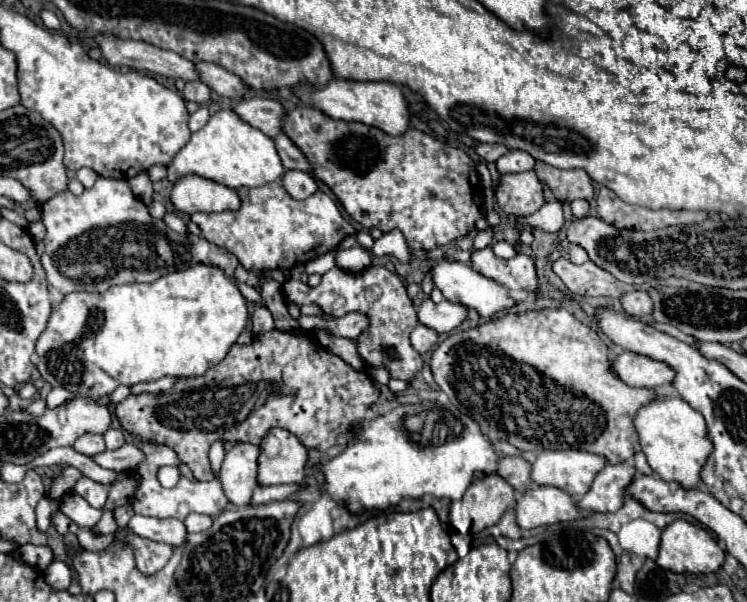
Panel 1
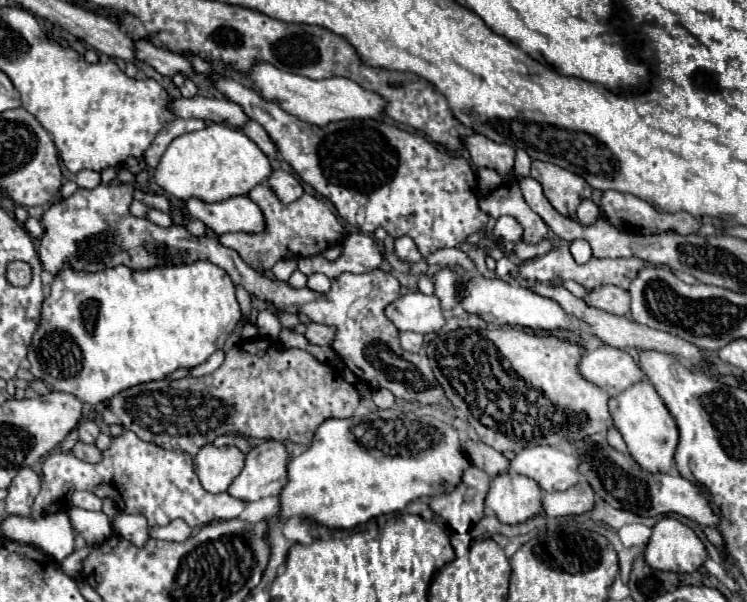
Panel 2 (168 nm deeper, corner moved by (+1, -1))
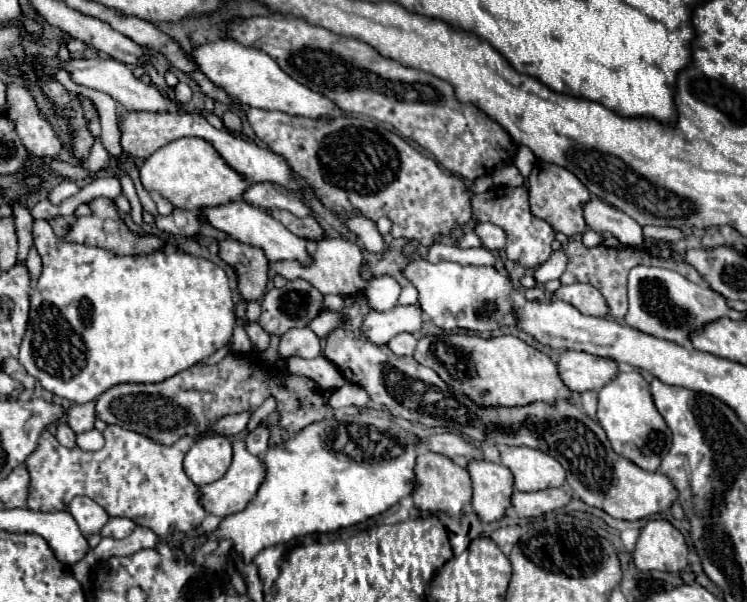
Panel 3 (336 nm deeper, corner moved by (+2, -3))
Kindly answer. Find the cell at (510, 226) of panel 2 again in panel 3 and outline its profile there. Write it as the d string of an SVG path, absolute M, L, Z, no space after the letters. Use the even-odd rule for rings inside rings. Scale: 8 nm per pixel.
M475 224L475 234L479 236L483 248L487 250L503 250L505 248L505 232L499 228L499 226L493 226L493 224Z

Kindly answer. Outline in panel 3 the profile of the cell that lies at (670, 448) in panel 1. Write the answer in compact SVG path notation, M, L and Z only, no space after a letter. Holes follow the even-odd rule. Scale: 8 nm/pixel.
M639 370L619 372L609 384L605 384L597 392L597 420L619 456L625 456L643 470L659 470L661 460L671 448L671 430L665 424L663 416L657 412L649 384Z

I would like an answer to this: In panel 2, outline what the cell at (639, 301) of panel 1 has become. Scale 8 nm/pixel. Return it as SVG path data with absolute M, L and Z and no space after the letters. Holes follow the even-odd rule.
M602 286L598 290L592 290L584 300L586 304L614 316L624 316L630 312L630 294L628 290L622 290L618 286Z

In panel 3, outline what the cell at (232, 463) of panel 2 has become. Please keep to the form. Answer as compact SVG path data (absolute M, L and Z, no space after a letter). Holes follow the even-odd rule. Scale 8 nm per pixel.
M209 436L191 446L185 454L183 470L197 486L203 486L205 482L215 482L221 478L221 474L229 468L231 458L231 440L225 436Z

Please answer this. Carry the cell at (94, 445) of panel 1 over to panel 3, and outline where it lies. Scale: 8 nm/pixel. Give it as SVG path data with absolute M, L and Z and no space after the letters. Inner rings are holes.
M87 402L87 404L75 404L65 412L65 420L71 426L73 432L85 432L93 428L95 422L95 404Z

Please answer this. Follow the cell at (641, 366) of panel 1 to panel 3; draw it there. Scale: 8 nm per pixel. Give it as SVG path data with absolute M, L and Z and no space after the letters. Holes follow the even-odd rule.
M567 350L557 356L557 370L563 384L573 392L601 390L613 374L617 374L617 362L609 358L597 358L593 354Z

